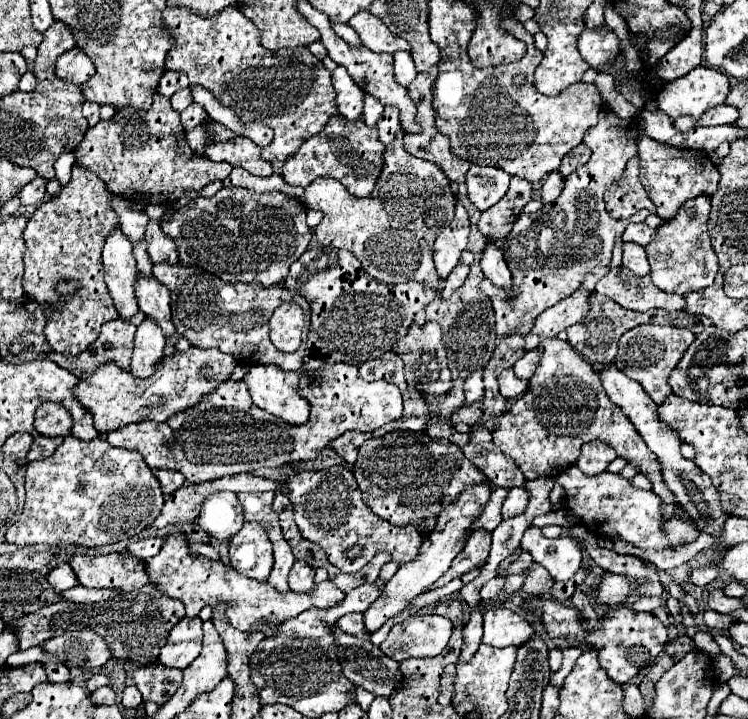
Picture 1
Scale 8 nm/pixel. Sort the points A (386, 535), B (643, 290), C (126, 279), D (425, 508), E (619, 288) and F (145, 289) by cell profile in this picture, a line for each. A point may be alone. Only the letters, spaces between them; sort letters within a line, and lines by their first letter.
A
B E
C
D
F

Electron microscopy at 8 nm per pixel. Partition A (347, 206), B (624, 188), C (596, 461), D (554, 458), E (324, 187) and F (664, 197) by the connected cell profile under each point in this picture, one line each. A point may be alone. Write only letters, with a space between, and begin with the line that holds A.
A E
B
C
D
F

